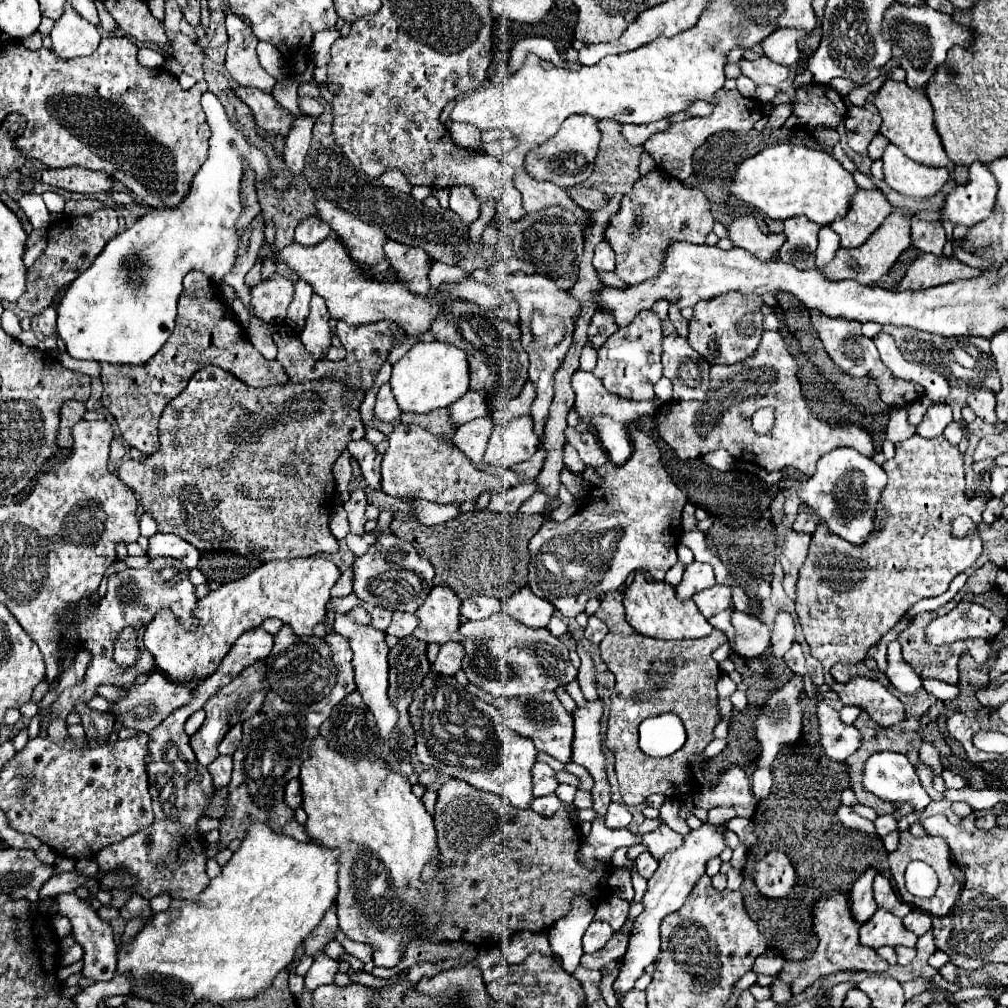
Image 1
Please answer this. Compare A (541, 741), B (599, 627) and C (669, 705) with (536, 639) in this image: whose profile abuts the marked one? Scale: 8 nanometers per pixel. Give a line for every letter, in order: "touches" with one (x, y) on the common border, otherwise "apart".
A: touches (505, 696)
B: apart
C: apart

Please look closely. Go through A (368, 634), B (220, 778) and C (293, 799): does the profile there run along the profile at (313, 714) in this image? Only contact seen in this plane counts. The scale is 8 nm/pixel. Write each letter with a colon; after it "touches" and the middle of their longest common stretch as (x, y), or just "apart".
A: touches (352, 656)
B: touches (231, 771)
C: touches (284, 793)

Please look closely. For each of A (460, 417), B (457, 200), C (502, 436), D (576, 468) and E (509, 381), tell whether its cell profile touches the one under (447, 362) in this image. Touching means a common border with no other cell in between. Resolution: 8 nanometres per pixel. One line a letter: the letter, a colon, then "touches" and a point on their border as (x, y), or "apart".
A: touches (459, 398)
B: apart
C: apart
D: apart
E: touches (465, 355)

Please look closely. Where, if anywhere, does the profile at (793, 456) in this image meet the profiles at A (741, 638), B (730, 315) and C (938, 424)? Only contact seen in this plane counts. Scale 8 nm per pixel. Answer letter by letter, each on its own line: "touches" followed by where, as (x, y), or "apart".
A: apart
B: touches (743, 360)
C: apart

